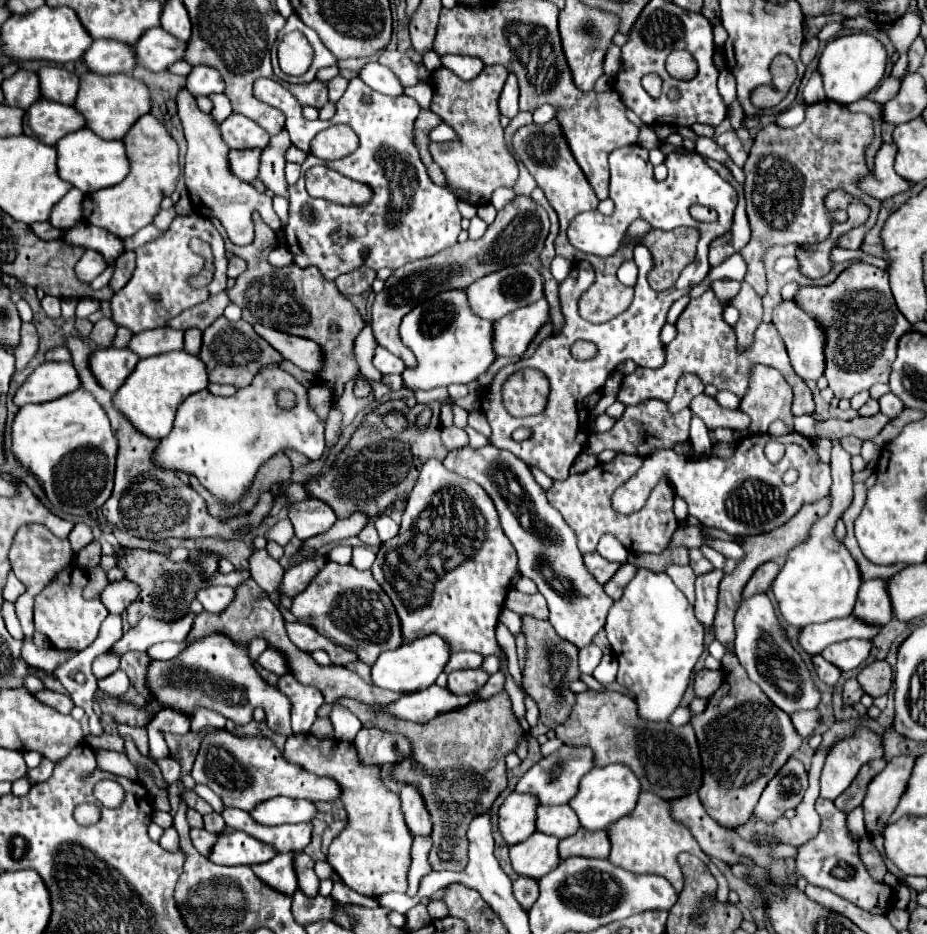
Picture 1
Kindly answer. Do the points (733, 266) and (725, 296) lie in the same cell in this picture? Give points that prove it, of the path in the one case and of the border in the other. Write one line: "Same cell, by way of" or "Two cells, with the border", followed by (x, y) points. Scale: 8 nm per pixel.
Two cells, with the border (710, 287), (710, 285), (715, 280), (718, 279), (722, 281), (740, 281)

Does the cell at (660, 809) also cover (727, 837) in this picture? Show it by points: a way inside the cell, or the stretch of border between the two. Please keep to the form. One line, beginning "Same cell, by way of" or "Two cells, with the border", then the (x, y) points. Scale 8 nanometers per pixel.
Two cells, with the border (670, 801), (673, 818), (687, 825), (693, 838), (699, 843), (701, 850), (713, 860)

